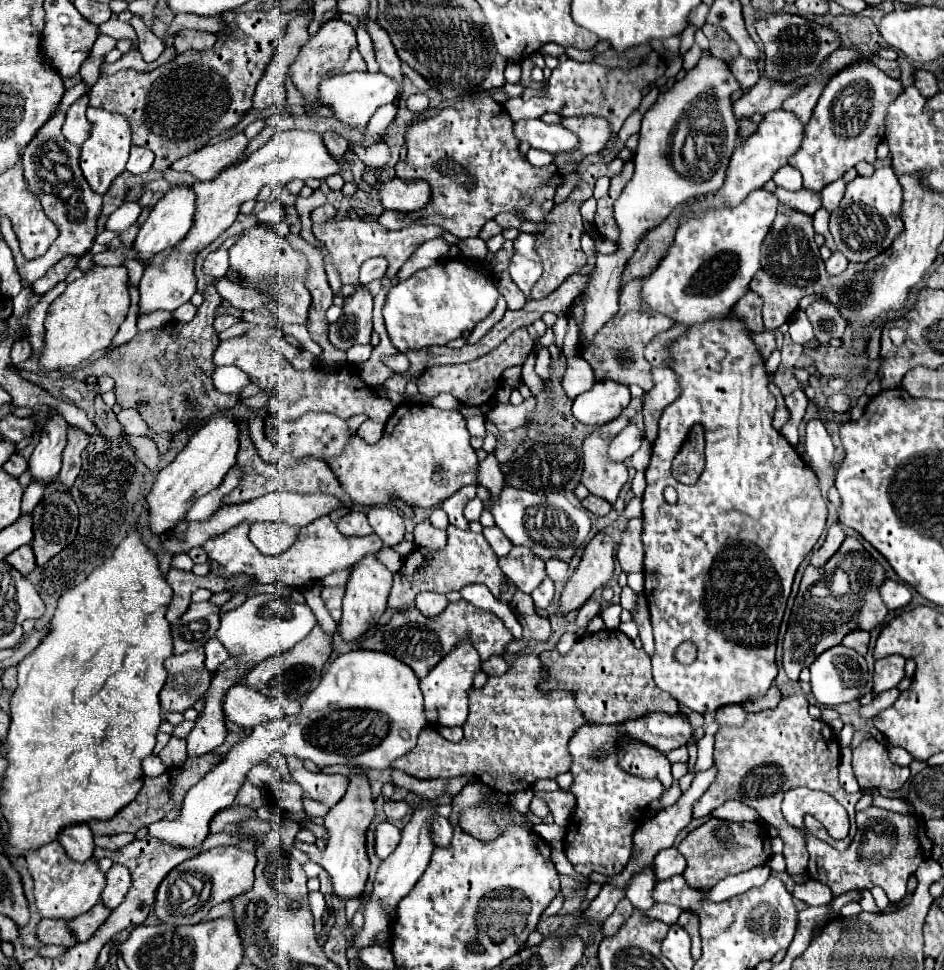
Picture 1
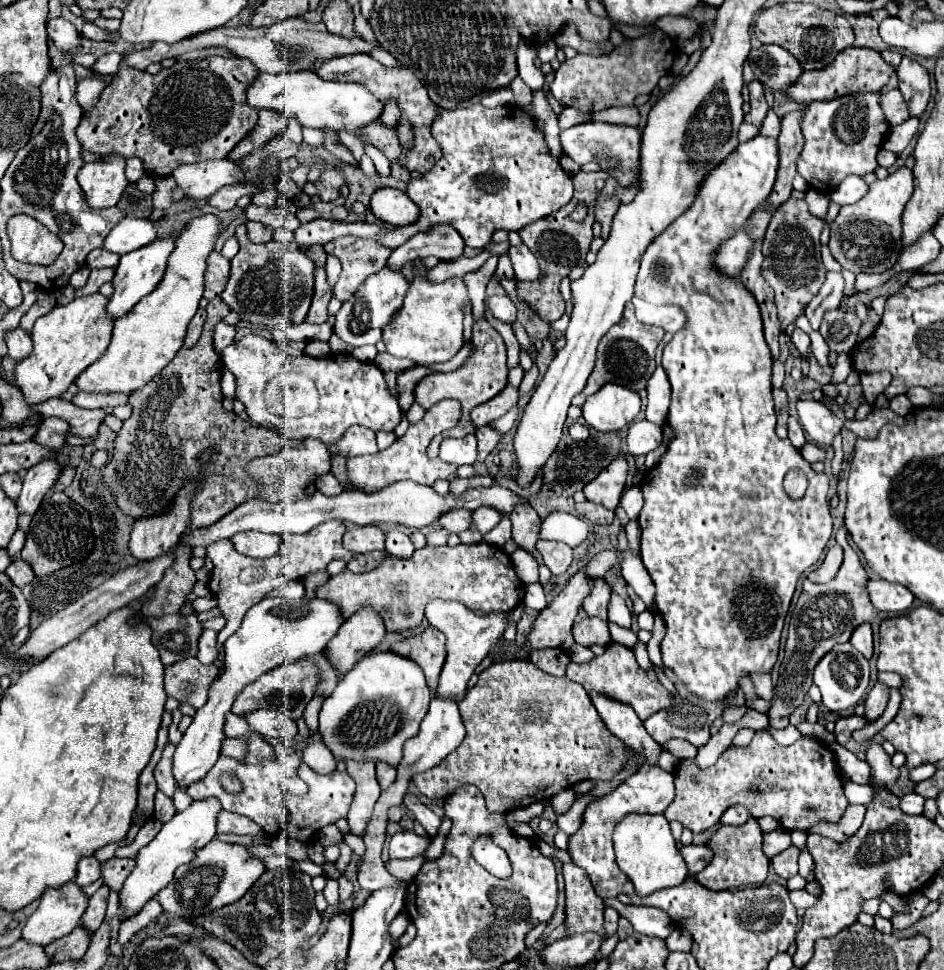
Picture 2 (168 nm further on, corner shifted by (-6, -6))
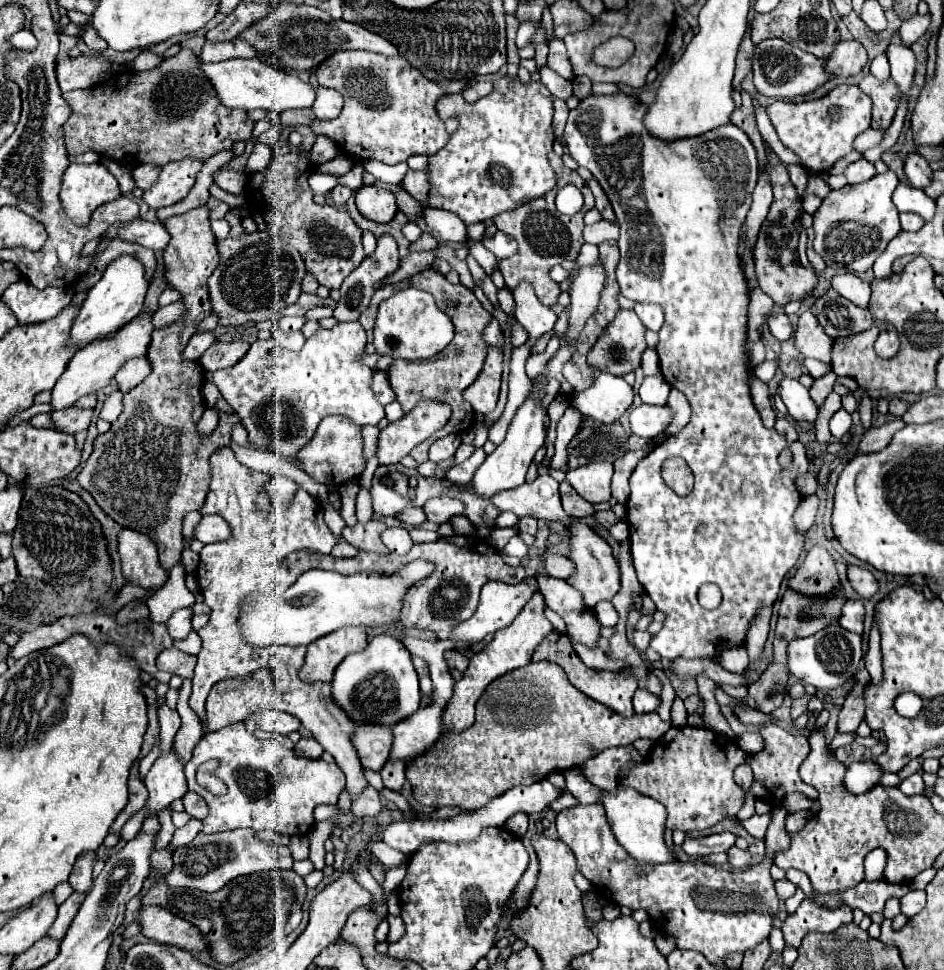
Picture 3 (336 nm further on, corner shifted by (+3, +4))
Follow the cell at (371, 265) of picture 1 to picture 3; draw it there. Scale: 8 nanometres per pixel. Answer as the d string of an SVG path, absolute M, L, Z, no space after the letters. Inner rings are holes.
M426 208L424 218L428 226L434 228L442 236L442 240L460 242L460 244L466 242L466 224L462 224L462 220L454 216L452 212L438 210L438 208Z

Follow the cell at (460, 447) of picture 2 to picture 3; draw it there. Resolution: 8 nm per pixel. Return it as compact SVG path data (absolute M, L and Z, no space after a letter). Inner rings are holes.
M450 434L446 438L436 440L432 444L432 448L430 448L430 460L436 462L436 464L440 464L444 460L450 460L456 454L456 450L458 450L460 444L462 444L462 440L460 440L458 434Z

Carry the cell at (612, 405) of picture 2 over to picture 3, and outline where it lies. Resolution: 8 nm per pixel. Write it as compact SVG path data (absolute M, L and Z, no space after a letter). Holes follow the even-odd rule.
M600 372L596 382L574 396L572 406L602 424L616 422L632 404L632 386L610 372Z

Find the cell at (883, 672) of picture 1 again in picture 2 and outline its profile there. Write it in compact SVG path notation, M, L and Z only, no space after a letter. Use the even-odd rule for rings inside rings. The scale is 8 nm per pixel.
M875 682L875 686L871 688L871 692L865 700L865 718L867 720L877 720L883 714L887 700L889 700L889 692L891 692L891 688L887 684Z

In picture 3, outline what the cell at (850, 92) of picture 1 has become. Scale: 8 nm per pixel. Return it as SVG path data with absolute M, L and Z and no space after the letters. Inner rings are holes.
M842 84L818 100L798 104L776 100L766 108L766 112L782 144L802 158L804 168L814 172L826 172L838 158L852 152L854 138L870 126L872 100L858 86Z

